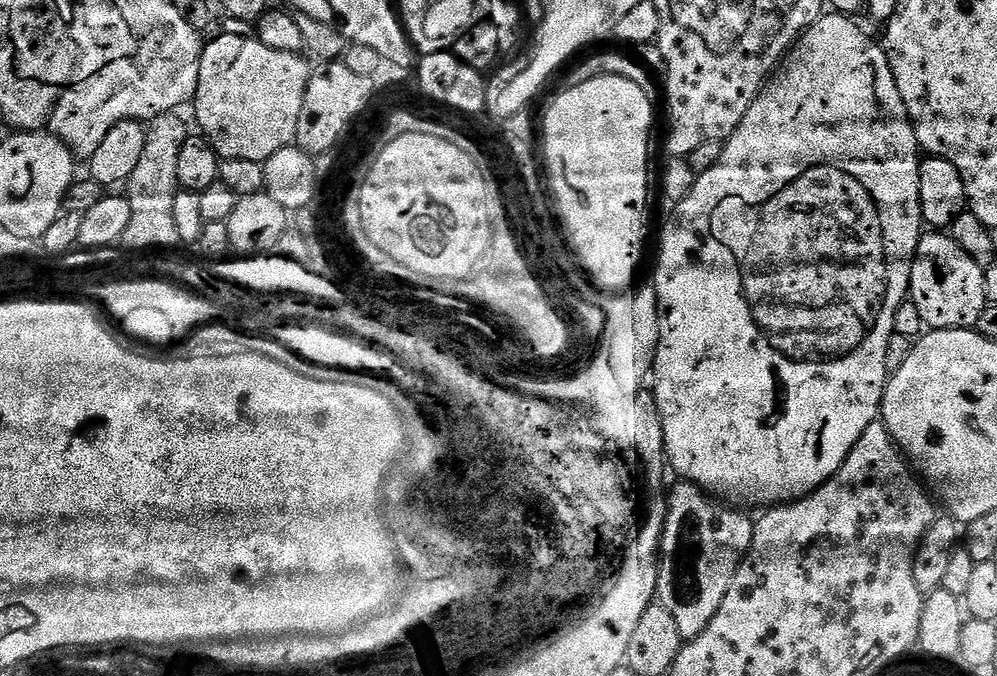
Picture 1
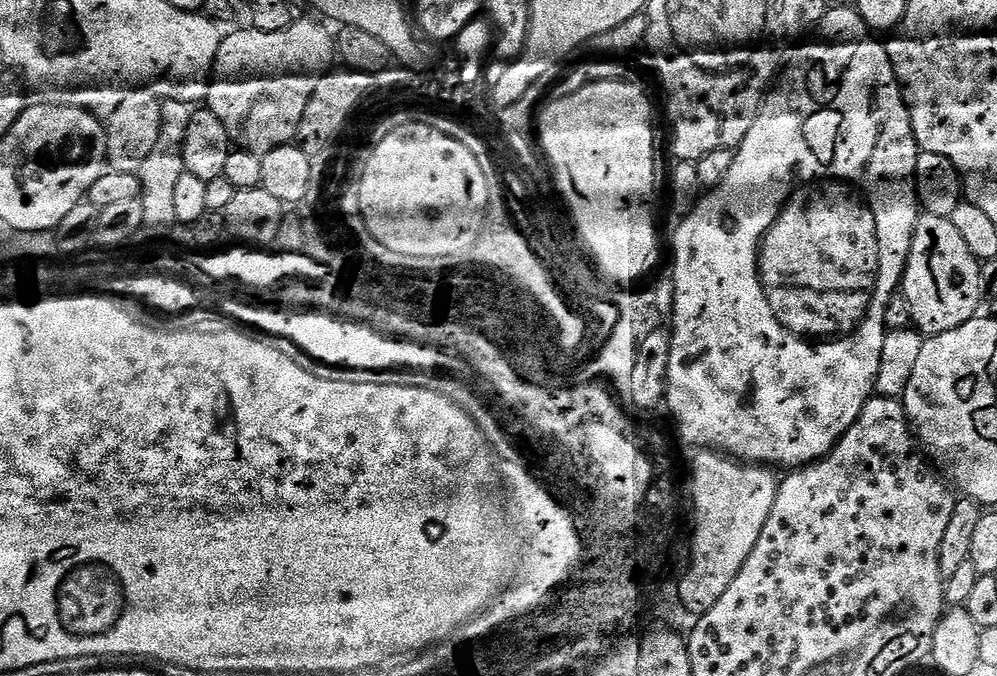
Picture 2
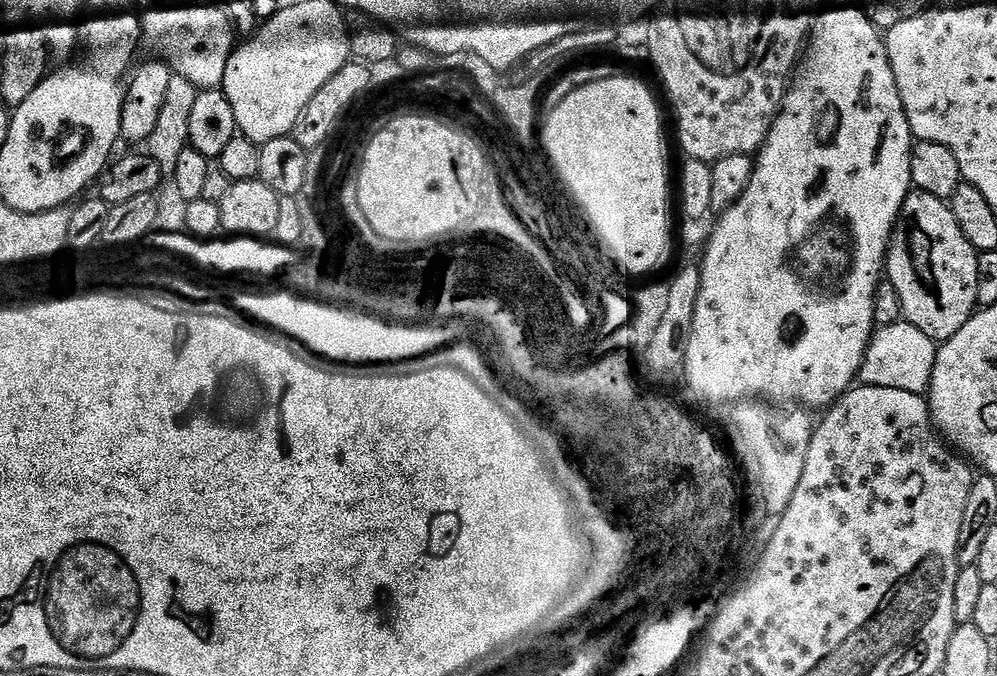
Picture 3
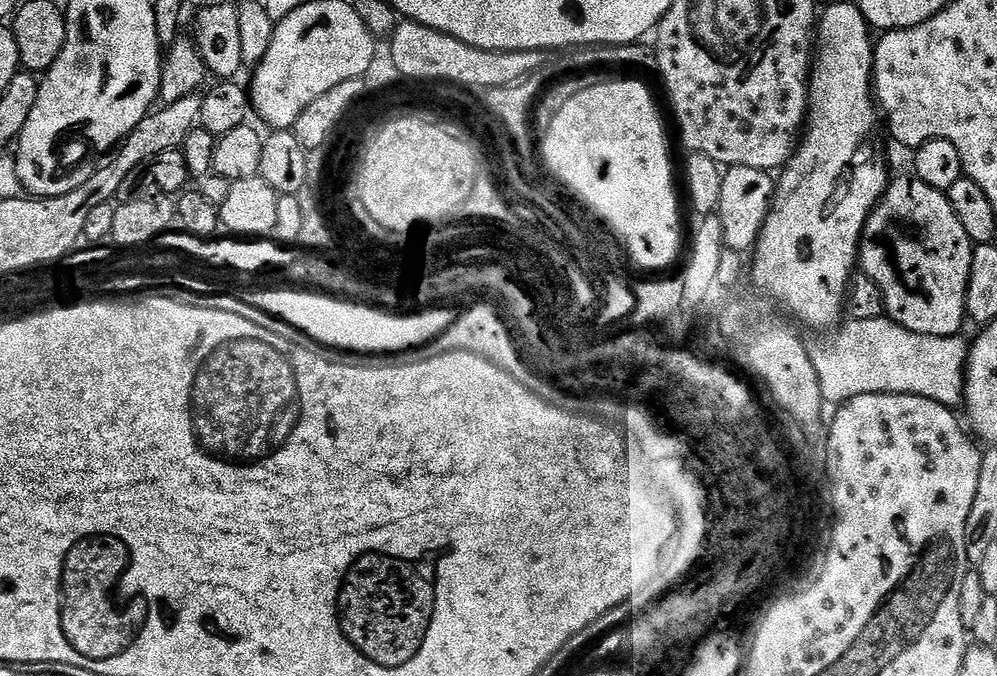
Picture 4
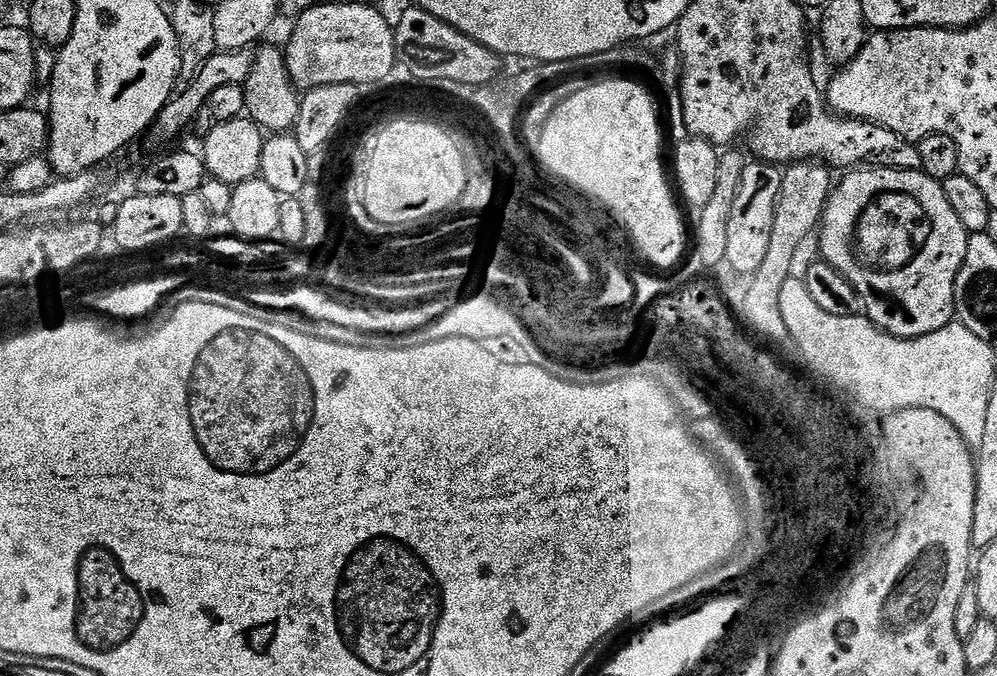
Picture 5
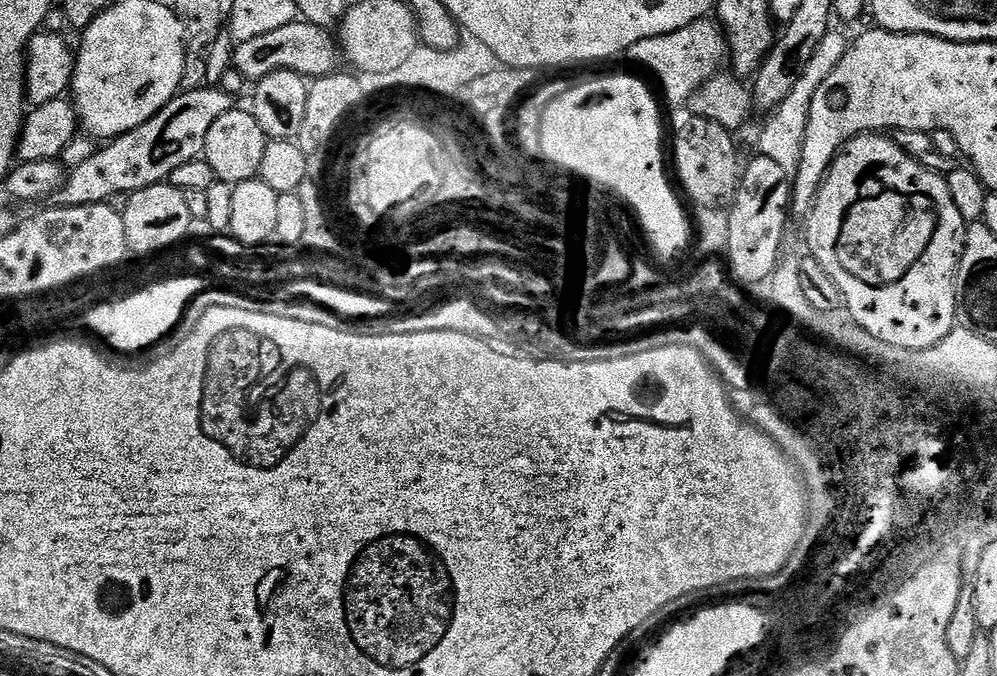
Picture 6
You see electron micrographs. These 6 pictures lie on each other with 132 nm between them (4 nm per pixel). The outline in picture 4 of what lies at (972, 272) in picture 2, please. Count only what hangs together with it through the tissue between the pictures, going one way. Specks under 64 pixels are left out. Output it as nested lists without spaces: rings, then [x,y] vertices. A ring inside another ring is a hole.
[[[915,178],[893,179],[873,208],[860,236],[858,268],[875,282],[878,290],[882,290],[887,319],[923,336],[955,336],[966,324],[964,303],[970,282],[973,247],[945,193]]]

